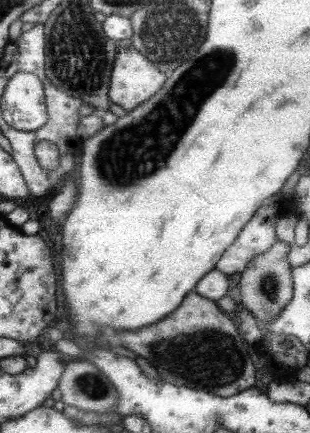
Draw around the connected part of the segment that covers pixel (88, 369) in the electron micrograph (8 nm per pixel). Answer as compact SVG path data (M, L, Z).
M67 361L68 369L61 380L59 395L67 405L95 411L120 414L116 411L117 390L96 365L88 361Z

